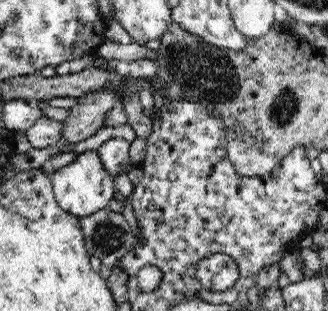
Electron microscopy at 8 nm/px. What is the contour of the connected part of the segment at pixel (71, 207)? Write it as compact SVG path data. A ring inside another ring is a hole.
M87 150L68 166L60 168L50 175L52 192L58 205L64 211L80 218L97 210L116 205L118 197L115 192L115 181L112 175L105 170L100 161L98 151Z

